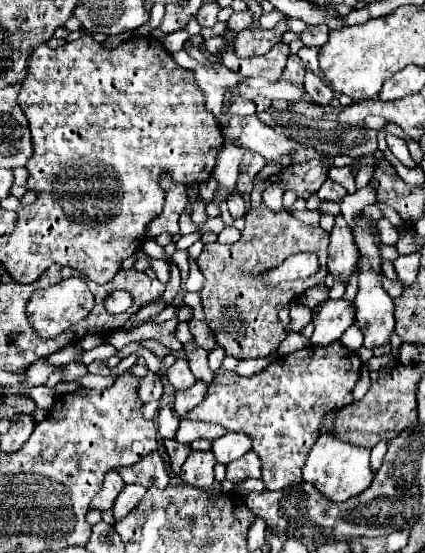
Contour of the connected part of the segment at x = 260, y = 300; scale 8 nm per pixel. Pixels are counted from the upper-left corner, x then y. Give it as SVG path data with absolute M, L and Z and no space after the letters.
M265 203L249 207L245 215L245 229L237 243L221 245L207 243L197 265L205 275L205 285L201 289L201 307L205 323L211 329L219 347L225 349L225 355L235 359L257 359L267 357L277 351L279 343L287 337L277 313L295 301L305 289L317 285L311 279L301 283L283 283L283 285L265 285L259 275L283 263L283 259L295 253L315 253L319 259L319 271L315 277L325 279L327 275L327 245L329 233L319 225L309 227L297 221L287 209L273 211Z

